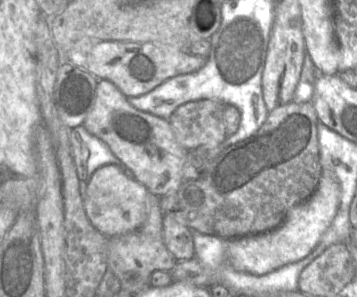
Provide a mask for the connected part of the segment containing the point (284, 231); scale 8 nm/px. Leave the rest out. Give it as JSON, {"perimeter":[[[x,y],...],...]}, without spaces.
{"perimeter":[[[321,174],[314,193],[293,207],[277,228],[230,240],[228,260],[235,270],[252,275],[264,275],[284,265],[295,263],[312,252],[334,220],[341,198],[341,187],[336,175]]]}

